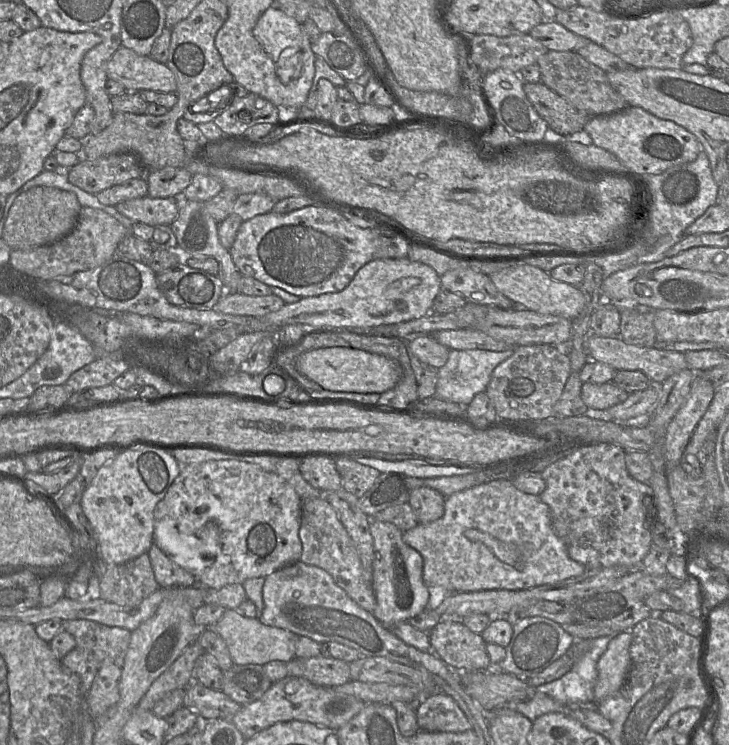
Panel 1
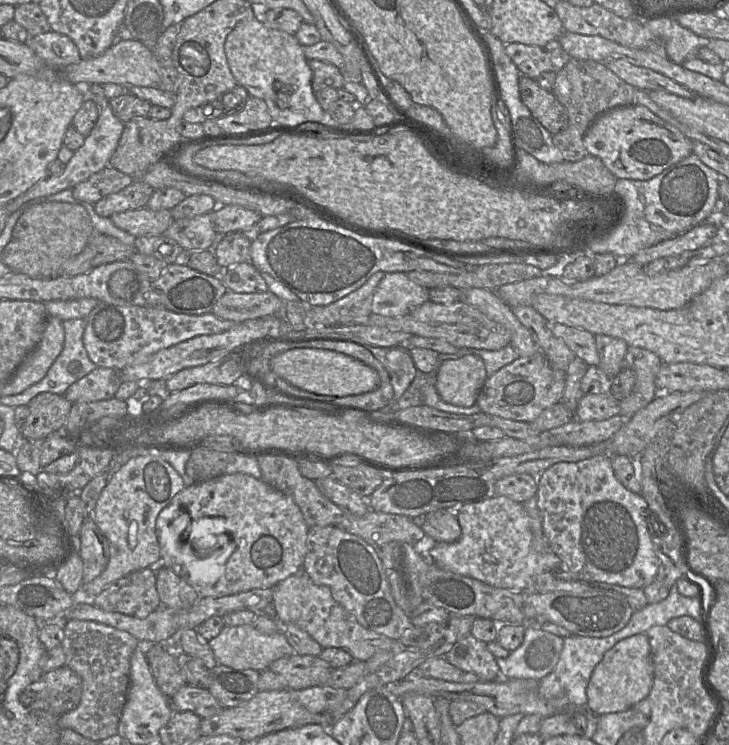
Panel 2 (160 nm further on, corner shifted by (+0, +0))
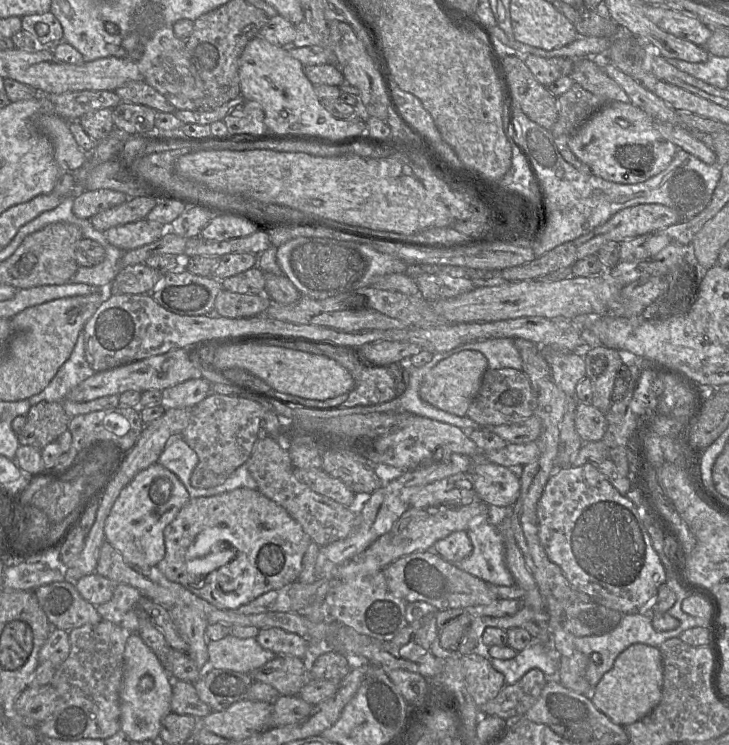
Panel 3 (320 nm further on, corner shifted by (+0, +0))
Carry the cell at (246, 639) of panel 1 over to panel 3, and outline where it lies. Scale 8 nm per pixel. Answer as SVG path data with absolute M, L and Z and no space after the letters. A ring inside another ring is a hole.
M231 634L217 641L208 641L209 668L250 674L273 660L276 654L260 646L256 638L237 638Z

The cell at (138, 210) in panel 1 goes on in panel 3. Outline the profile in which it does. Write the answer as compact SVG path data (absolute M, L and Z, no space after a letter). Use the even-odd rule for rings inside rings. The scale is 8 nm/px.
M146 218L109 228L103 233L111 245L122 251L130 251L158 240L166 229L167 227Z

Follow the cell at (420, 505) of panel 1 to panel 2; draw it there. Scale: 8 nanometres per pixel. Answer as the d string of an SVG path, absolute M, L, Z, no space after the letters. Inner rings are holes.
M440 509L424 515L419 527L436 542L454 542L461 536L461 526L454 511Z

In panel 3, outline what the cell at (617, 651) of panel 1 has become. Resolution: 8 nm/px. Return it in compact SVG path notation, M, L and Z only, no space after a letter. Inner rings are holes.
M636 643L618 655L612 668L602 676L587 697L612 722L624 727L653 711L661 700L662 687L663 661L659 648Z

